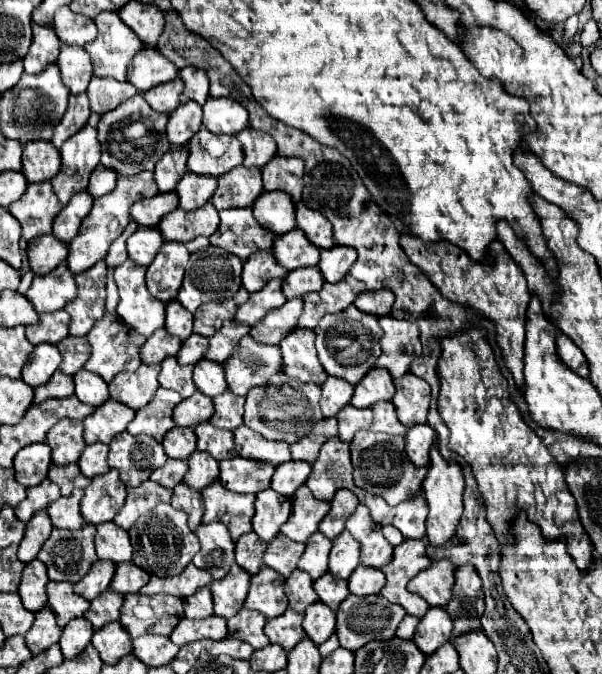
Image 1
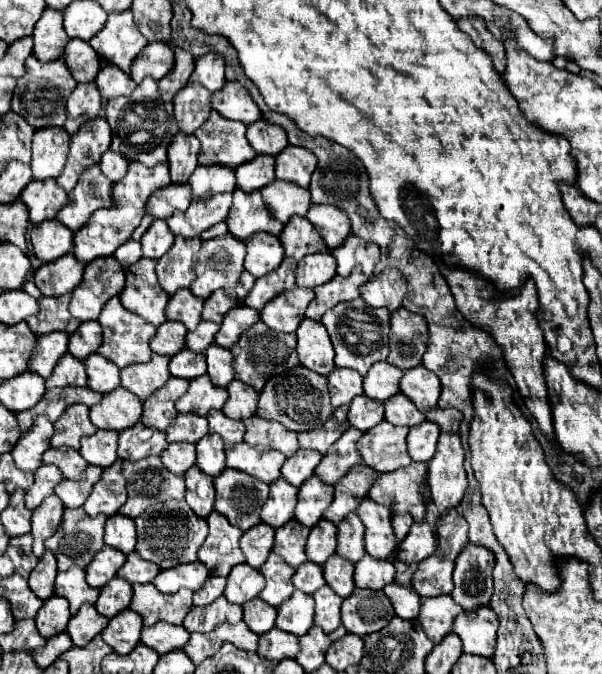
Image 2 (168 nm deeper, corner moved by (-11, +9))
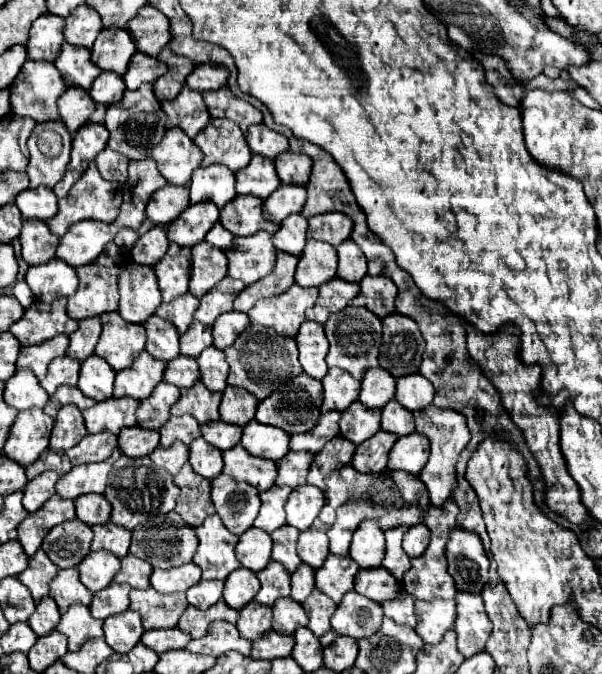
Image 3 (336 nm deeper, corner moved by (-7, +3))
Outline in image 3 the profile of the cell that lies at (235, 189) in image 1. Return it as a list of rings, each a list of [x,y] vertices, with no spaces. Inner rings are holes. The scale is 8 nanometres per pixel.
[[[259,154],[251,158],[249,166],[235,172],[235,178],[237,178],[237,194],[255,194],[259,198],[267,198],[267,194],[271,194],[281,184],[279,178],[275,178],[273,160],[267,160]]]

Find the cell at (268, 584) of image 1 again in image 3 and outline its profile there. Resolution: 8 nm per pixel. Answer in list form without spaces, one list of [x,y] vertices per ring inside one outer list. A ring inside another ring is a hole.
[[[271,560],[267,564],[267,568],[263,568],[261,572],[257,572],[257,578],[261,582],[261,590],[255,596],[255,600],[259,604],[265,606],[273,606],[277,598],[289,596],[291,592],[291,582],[289,582],[289,572],[283,568],[283,564]]]

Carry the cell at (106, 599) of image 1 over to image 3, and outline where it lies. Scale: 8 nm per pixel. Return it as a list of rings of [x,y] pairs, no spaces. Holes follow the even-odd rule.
[[[111,582],[105,590],[95,592],[93,594],[93,602],[91,602],[91,614],[99,620],[105,620],[109,616],[121,614],[129,608],[129,590],[125,584],[117,584]]]

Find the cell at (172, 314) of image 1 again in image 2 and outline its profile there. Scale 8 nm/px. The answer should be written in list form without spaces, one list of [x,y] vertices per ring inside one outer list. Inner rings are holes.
[[[181,288],[175,296],[171,296],[167,304],[165,316],[169,320],[179,320],[183,322],[189,330],[195,330],[197,324],[201,322],[201,310],[203,310],[203,298],[195,296],[191,290]]]

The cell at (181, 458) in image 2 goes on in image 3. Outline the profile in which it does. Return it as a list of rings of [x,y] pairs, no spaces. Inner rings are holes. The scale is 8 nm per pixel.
[[[173,442],[169,448],[157,446],[157,450],[151,452],[149,456],[157,466],[165,468],[169,474],[177,474],[179,468],[187,462],[189,458],[189,448],[183,446],[183,442]]]

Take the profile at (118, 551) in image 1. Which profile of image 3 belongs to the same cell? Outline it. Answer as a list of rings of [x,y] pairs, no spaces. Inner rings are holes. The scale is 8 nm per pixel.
[[[107,522],[107,524],[95,526],[93,532],[95,532],[95,538],[93,538],[91,550],[111,550],[119,558],[127,556],[129,542],[131,542],[131,532],[127,528]]]

